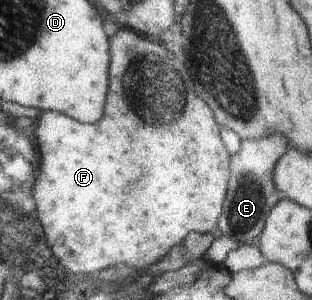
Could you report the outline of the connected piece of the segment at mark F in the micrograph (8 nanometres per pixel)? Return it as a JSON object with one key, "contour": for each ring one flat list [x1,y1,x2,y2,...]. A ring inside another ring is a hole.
{"contour":[[120,21,120,32,116,32,110,38,110,86,108,88,110,90,106,96,106,112,98,124,80,124,68,116,44,112,44,116,40,118,38,130,36,130,38,142,40,142,40,152,42,152,42,168,40,168,38,182,34,184,36,216,42,226,43,238,50,248,49,253,54,254,60,267,69,273,89,275,92,272,104,270,104,268,120,266,120,264,128,264,138,270,144,270,144,268,156,264,158,260,167,258,170,255,170,250,176,244,180,245,180,242,190,232,198,232,198,234,212,232,222,214,223,202,227,193,226,184,230,178,230,156,218,136,218,128,212,120,212,112,202,100,198,100,198,96,192,90,192,82,190,82,184,66,180,64,180,60,176,60,166,50,163,42,157,38,152,40,147,35,139,34]]}

